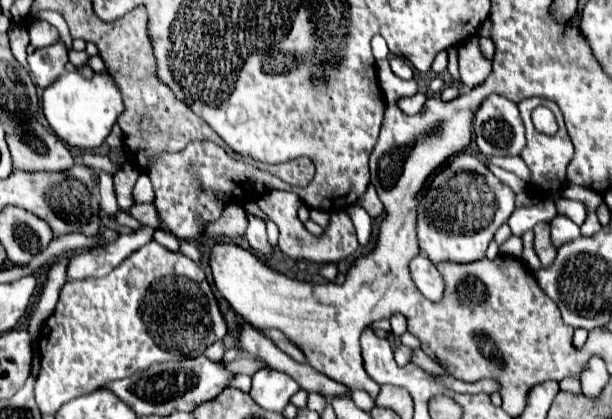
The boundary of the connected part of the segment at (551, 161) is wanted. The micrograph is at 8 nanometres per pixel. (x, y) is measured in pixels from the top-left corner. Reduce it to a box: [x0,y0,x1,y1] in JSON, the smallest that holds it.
[518,97,574,197]

